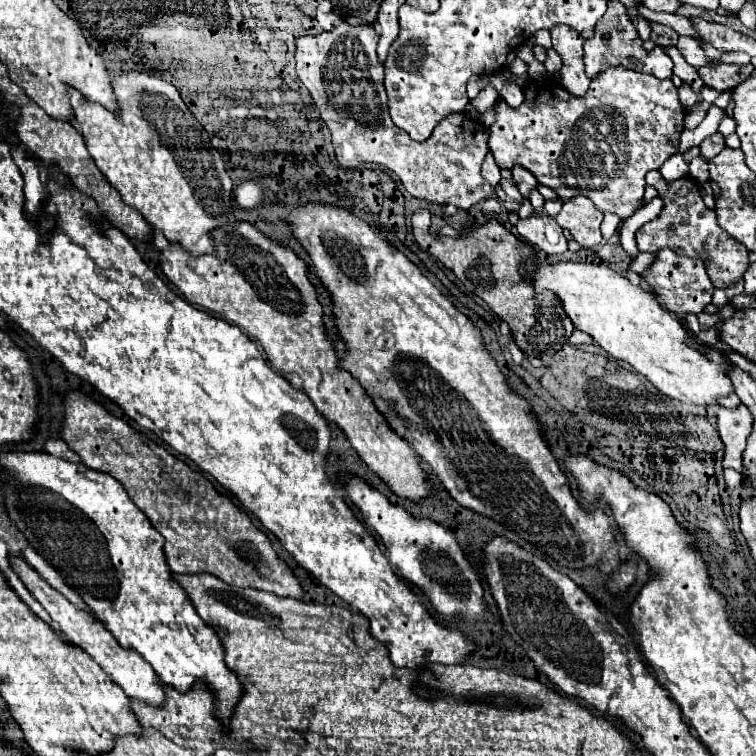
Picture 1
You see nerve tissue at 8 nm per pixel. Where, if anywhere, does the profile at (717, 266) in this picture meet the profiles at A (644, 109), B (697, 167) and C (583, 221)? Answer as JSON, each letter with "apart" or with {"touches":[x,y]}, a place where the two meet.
{"A":{"touches":[647,173]},"B":{"touches":[693,178]},"C":"apart"}

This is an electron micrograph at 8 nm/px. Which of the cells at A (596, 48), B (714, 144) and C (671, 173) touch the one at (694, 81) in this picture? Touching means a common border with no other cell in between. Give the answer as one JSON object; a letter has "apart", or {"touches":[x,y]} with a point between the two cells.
{"A":{"touches":[670,58]},"B":"apart","C":"apart"}

